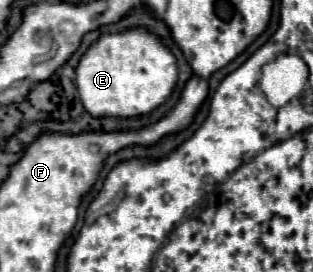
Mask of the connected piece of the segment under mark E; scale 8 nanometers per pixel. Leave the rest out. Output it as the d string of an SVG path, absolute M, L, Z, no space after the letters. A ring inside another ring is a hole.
M144 26L128 28L118 34L102 34L86 48L76 68L78 94L92 116L128 118L134 114L148 114L172 94L176 80L178 66L174 54Z

